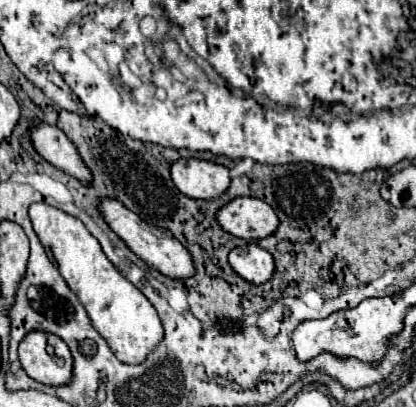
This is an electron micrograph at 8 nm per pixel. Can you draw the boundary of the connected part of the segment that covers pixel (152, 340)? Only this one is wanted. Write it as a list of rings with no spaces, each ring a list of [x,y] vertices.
[[[33,202],[29,218],[41,244],[51,250],[61,276],[85,306],[95,330],[107,340],[113,354],[125,364],[141,364],[163,338],[163,326],[153,304],[107,260],[97,238],[89,234],[81,220],[45,202]]]

